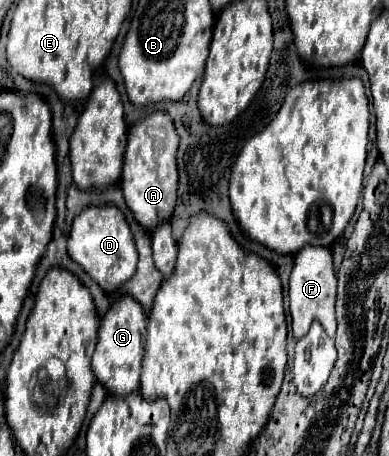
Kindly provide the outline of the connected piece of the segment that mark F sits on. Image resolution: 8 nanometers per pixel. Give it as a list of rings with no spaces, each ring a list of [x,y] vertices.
[[[303,247],[295,255],[295,265],[289,279],[289,311],[293,319],[293,335],[301,339],[307,335],[313,321],[319,321],[329,337],[335,335],[335,295],[337,295],[337,275],[333,269],[331,251],[327,247]]]

